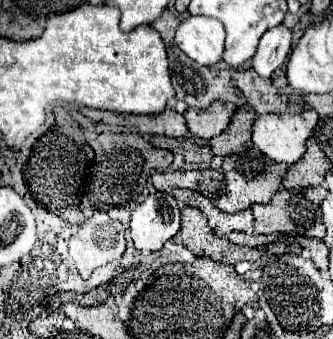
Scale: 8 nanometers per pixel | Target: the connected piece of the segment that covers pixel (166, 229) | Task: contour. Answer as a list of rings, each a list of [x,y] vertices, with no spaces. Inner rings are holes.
[[[155,192],[147,196],[131,212],[131,238],[137,250],[159,250],[177,232],[179,206],[169,192]]]

